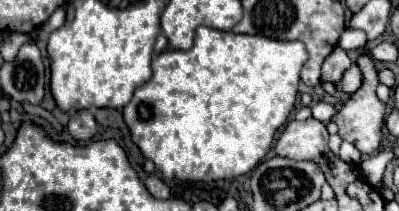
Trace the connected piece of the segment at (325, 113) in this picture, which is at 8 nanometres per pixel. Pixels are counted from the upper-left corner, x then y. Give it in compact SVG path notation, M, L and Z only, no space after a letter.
M317 102L317 104L313 104L311 110L313 110L313 116L317 120L321 120L323 124L327 124L333 118L333 114L335 114L335 108L331 104L327 104L327 102Z

